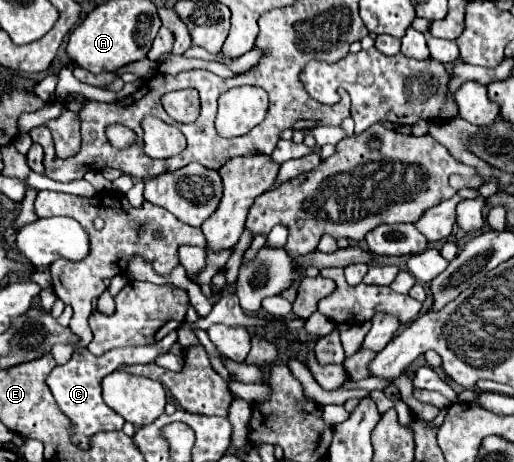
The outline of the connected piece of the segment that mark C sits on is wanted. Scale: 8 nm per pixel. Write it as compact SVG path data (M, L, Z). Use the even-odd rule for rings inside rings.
M170 332L162 338L162 342L156 342L152 346L118 348L118 350L110 350L102 356L94 356L86 348L76 348L68 364L56 366L50 372L46 384L50 386L60 410L74 422L74 436L72 436L74 442L78 442L78 438L88 438L88 436L92 436L100 430L122 430L126 420L122 416L118 416L112 408L106 408L106 404L100 396L102 378L108 376L110 372L114 372L120 364L148 364L148 362L154 362L156 356L160 352L168 352L174 342L176 342L176 332Z

